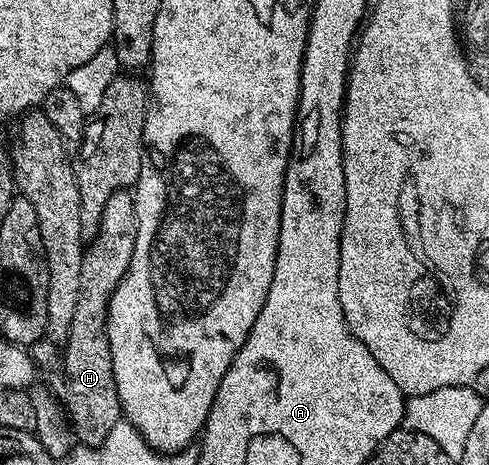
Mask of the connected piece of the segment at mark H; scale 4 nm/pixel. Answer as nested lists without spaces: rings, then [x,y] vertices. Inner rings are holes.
[[[125,189],[116,191],[110,197],[110,201],[106,201],[106,209],[102,209],[102,217],[100,223],[96,227],[96,234],[91,240],[90,246],[84,252],[84,260],[82,261],[82,285],[78,285],[78,306],[74,309],[74,321],[70,321],[68,326],[68,340],[62,344],[64,351],[64,391],[68,394],[67,416],[71,423],[71,428],[75,438],[79,440],[85,447],[98,447],[104,442],[106,433],[110,433],[110,429],[114,429],[114,425],[121,419],[122,412],[120,410],[120,402],[118,401],[118,389],[114,385],[114,365],[110,361],[110,341],[108,340],[108,302],[114,293],[114,289],[120,284],[120,279],[126,273],[126,269],[130,265],[130,261],[134,257],[134,245],[136,244],[136,200],[131,190]]]

